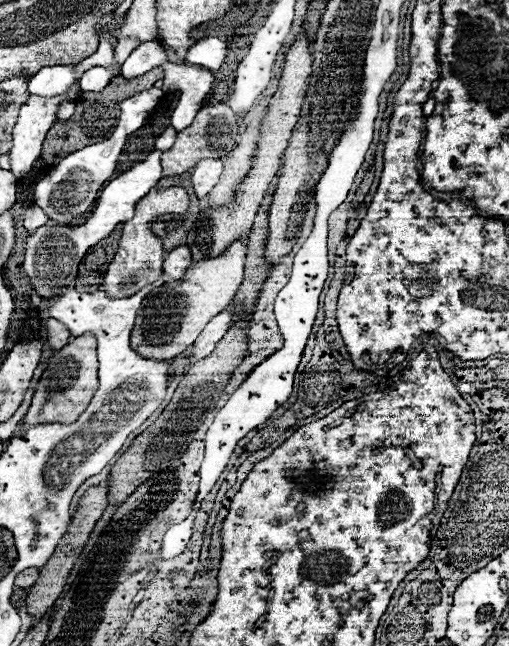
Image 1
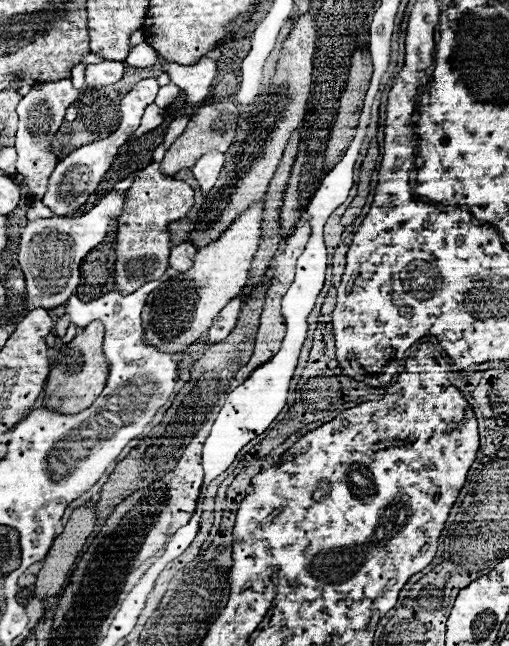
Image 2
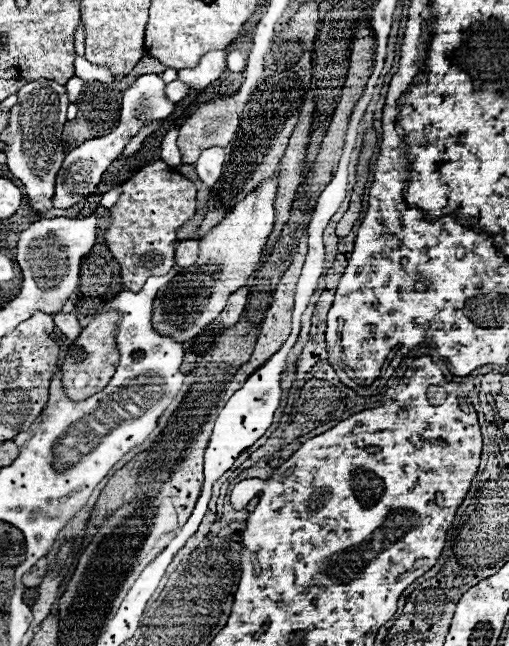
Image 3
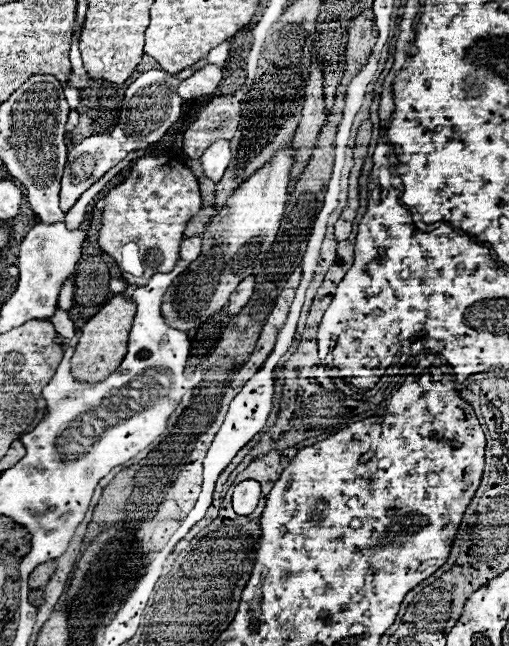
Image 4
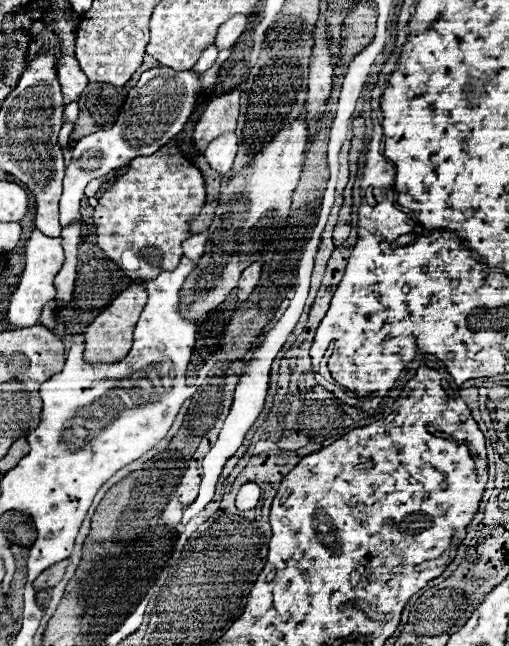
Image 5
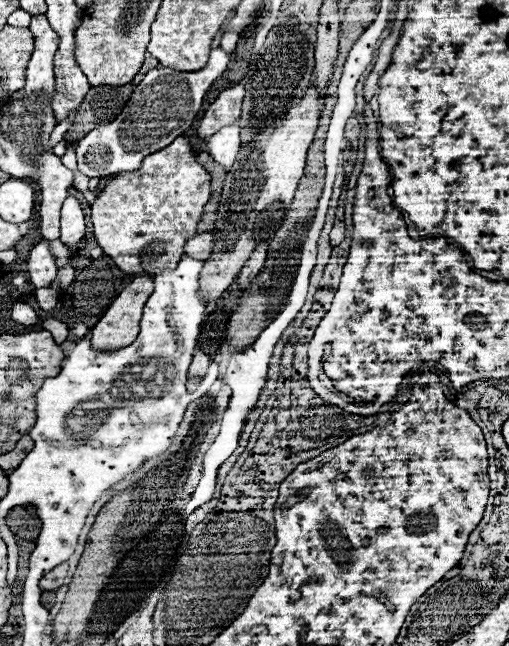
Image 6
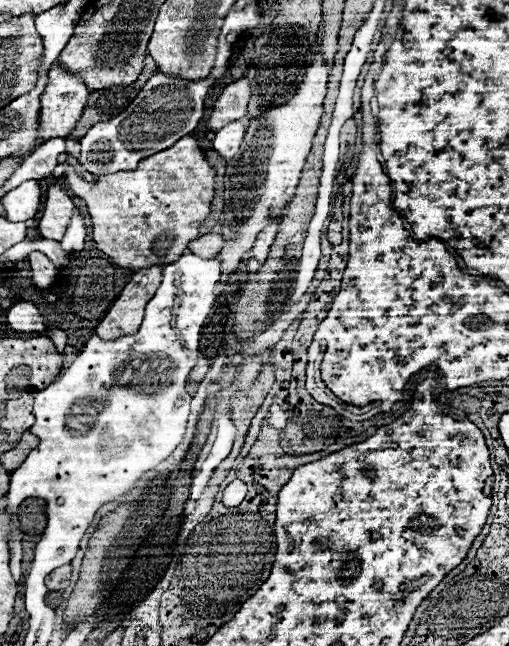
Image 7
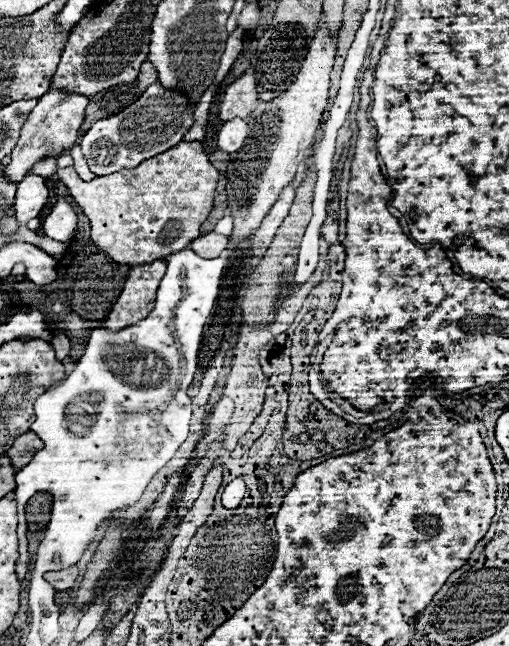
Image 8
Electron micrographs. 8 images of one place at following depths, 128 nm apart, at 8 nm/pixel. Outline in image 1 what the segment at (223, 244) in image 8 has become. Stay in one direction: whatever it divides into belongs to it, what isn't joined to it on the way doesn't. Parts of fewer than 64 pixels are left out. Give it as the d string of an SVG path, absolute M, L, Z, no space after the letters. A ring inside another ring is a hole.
M178 246L170 252L166 252L162 268L170 280L178 280L190 268L190 264L192 264L192 254L190 254L188 246Z

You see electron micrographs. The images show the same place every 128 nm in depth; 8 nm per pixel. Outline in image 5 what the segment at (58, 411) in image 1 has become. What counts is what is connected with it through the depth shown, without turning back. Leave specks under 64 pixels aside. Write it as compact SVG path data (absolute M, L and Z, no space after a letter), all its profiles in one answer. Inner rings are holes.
M132 284L128 290L120 292L118 298L86 328L84 332L84 360L88 364L112 364L122 360L130 352L132 346L132 332L138 322L138 316L146 304L146 290L142 284Z

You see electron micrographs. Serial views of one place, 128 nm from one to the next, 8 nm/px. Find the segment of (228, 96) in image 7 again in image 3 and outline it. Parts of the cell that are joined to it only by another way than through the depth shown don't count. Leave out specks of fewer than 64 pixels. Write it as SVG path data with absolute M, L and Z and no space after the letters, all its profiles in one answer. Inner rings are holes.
M220 98L214 102L208 102L204 106L200 106L182 126L180 126L180 136L178 136L178 148L182 152L182 162L184 164L194 164L200 156L202 150L210 148L210 146L222 146L226 148L236 130L238 130L238 112L236 112L236 102L232 98Z

